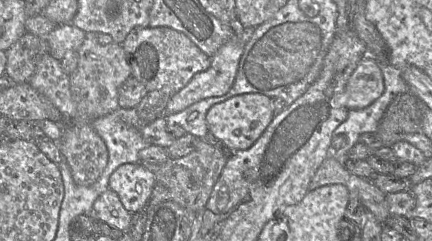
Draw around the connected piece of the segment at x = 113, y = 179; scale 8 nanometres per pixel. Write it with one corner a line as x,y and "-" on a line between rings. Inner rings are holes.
140,162
119,166
109,179
109,188
117,193
122,205
130,213
144,209
155,184
155,174

